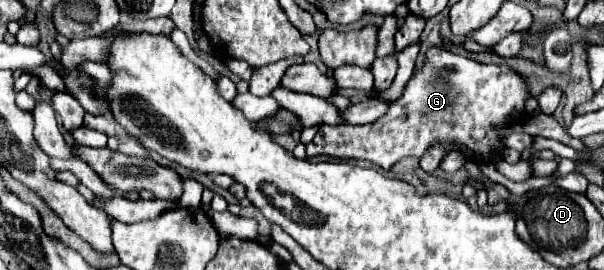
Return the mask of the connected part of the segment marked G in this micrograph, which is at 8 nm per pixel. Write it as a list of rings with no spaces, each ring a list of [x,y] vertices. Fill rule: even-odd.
[[[429,47],[425,53],[423,67],[409,79],[403,95],[397,101],[389,103],[389,109],[383,117],[367,125],[321,125],[315,139],[307,145],[307,157],[329,155],[341,159],[365,159],[389,171],[395,163],[399,163],[405,157],[421,159],[433,143],[439,143],[443,145],[445,151],[461,151],[461,147],[465,147],[471,151],[471,161],[483,165],[503,155],[503,151],[507,149],[505,147],[507,129],[513,127],[515,123],[529,119],[525,111],[527,99],[533,99],[533,95],[527,79],[521,73],[505,65],[477,63],[445,47]]]

